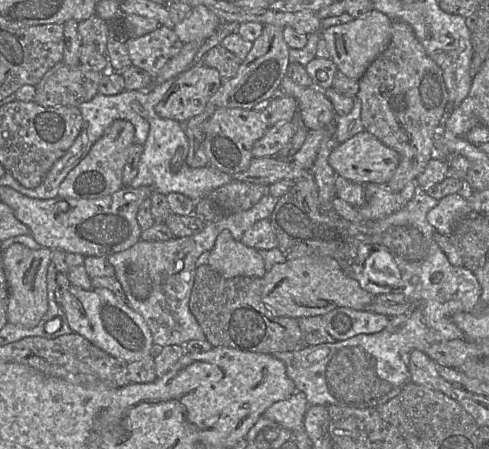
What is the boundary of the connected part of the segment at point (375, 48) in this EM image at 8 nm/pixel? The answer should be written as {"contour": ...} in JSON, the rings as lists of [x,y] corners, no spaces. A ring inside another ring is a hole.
{"contour":[[[372,10],[353,21],[331,26],[321,31],[330,59],[347,77],[360,80],[369,65],[388,47],[392,37],[392,21],[384,13]]]}

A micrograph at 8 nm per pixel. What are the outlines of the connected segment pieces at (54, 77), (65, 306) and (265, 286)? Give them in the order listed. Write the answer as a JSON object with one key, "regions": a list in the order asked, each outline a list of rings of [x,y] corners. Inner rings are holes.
{"regions":[[[[63,61],[49,69],[42,79],[36,84],[34,100],[43,107],[76,106],[91,100],[98,93],[98,85],[102,72],[96,72],[79,64],[69,66]]],[[[70,285],[63,294],[61,308],[72,332],[116,359],[126,363],[140,361],[154,351],[152,334],[143,317],[106,288],[83,290]]],[[[309,255],[276,263],[261,279],[262,301],[277,316],[323,316],[337,307],[367,310],[374,299],[374,295],[361,288],[356,279],[344,273],[333,257],[326,255]]]]}

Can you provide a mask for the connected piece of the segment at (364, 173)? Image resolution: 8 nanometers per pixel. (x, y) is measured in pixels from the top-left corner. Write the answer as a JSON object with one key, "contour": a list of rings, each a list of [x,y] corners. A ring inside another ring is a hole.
{"contour":[[[364,130],[348,140],[338,143],[332,149],[328,161],[337,175],[350,181],[360,184],[369,182],[387,184],[399,164],[400,156],[397,151],[385,145],[375,135]]]}

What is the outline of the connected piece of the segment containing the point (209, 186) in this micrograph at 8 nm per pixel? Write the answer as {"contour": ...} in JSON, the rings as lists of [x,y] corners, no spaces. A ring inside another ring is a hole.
{"contour":[[[148,109],[144,110],[146,111],[146,120],[150,128],[138,163],[137,175],[130,183],[131,187],[149,186],[154,192],[165,195],[170,192],[177,192],[196,201],[201,197],[205,197],[212,190],[234,180],[231,175],[220,171],[211,164],[201,168],[192,168],[187,164],[183,164],[177,171],[172,171],[170,161],[178,147],[181,147],[185,151],[185,159],[187,157],[188,139],[186,132],[179,121],[162,118],[157,113],[153,113]]]}

